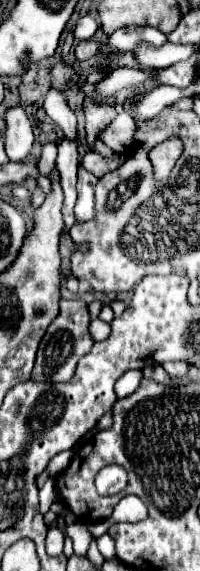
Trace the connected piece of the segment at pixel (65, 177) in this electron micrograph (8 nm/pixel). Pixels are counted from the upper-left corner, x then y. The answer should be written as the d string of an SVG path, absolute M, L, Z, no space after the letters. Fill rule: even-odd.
M62 139L58 143L58 159L56 167L60 171L60 183L64 191L62 215L64 223L70 229L74 225L74 203L76 203L76 175L78 175L78 149L76 141Z

